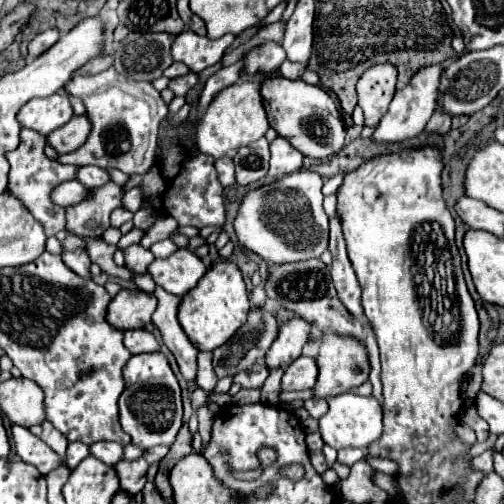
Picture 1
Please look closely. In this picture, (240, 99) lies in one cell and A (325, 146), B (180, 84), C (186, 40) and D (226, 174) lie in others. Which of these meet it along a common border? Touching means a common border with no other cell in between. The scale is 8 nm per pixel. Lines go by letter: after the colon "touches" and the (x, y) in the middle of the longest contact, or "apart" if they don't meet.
A: touches (264, 106)
B: apart
C: apart
D: touches (223, 157)

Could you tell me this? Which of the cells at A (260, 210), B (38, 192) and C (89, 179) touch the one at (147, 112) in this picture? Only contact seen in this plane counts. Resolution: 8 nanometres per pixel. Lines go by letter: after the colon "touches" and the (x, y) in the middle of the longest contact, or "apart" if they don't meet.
A: apart
B: touches (66, 164)
C: touches (94, 165)

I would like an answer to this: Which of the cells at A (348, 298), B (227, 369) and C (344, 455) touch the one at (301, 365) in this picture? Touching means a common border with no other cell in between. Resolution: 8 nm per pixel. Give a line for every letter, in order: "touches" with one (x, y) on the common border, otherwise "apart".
A: apart
B: apart
C: apart

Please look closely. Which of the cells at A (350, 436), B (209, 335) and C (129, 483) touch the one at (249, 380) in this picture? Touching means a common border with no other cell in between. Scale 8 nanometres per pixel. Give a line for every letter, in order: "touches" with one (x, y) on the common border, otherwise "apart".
A: apart
B: apart
C: apart

